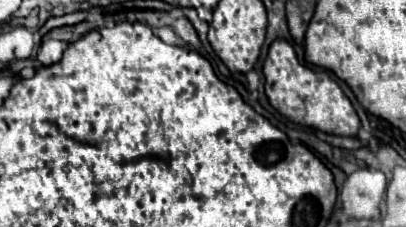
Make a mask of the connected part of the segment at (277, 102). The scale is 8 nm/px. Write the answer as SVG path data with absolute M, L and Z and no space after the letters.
M276 39L270 45L268 57L264 61L264 79L270 105L290 121L332 135L354 137L358 133L360 119L342 87L326 71L314 71L300 65L294 47L286 39Z

